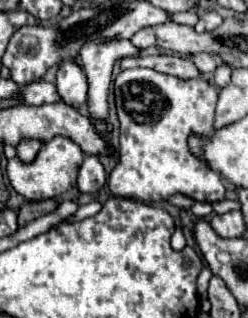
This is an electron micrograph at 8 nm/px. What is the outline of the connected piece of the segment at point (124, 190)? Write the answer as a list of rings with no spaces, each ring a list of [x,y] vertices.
[[[151,68],[121,70],[115,80],[115,102],[121,122],[121,160],[109,176],[113,196],[159,202],[181,192],[193,200],[211,204],[223,200],[225,184],[221,176],[197,160],[187,146],[189,134],[213,132],[217,94],[217,86],[203,78],[181,80],[153,72]]]

